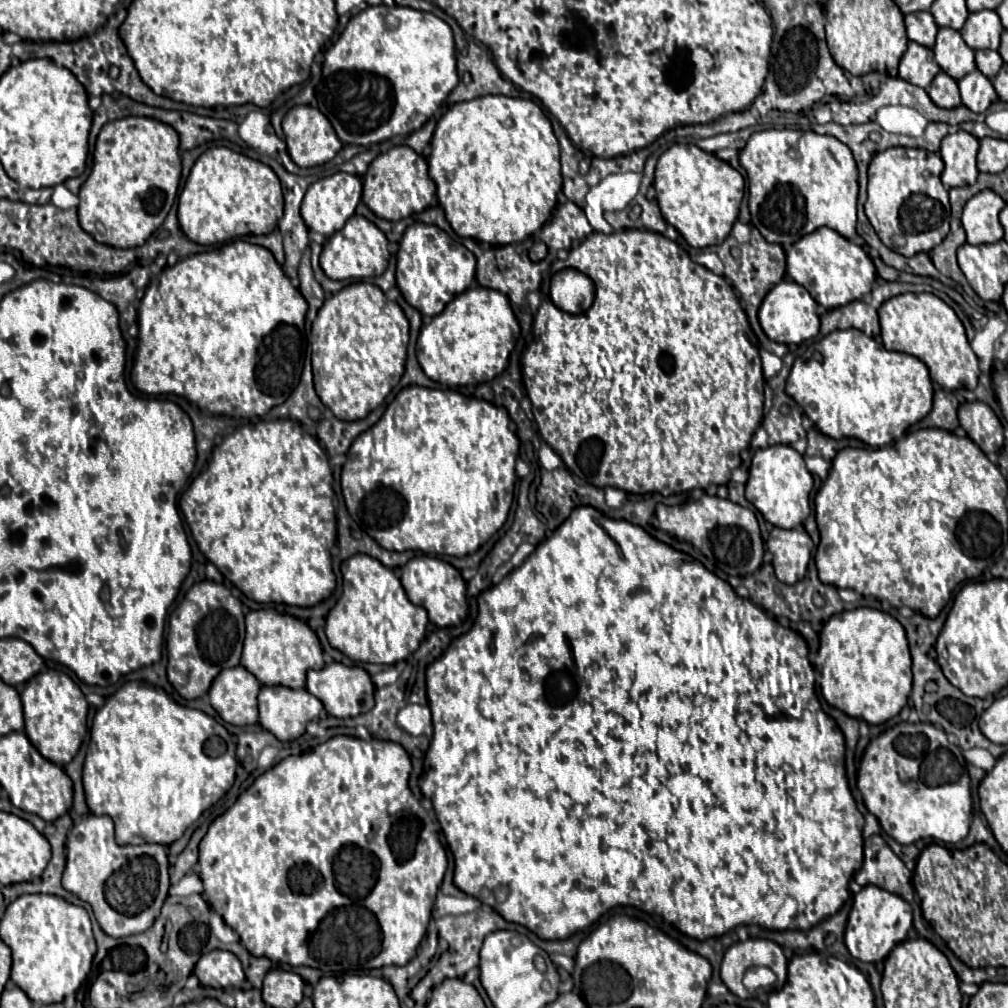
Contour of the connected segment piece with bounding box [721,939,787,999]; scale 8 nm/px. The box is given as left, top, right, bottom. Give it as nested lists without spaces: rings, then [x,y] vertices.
[[[747,939],[731,945],[725,951],[723,963],[721,963],[721,979],[729,987],[729,991],[741,999],[747,999],[749,993],[743,987],[743,973],[749,967],[765,965],[777,975],[777,983],[783,985],[787,977],[787,959],[783,955],[783,949],[769,941],[769,939]]]

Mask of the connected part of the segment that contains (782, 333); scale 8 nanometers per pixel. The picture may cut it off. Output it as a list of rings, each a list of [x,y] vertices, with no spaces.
[[[781,281],[777,283],[767,297],[761,303],[759,309],[759,323],[763,327],[763,331],[767,333],[767,337],[771,341],[777,343],[801,343],[807,341],[811,337],[815,337],[819,333],[819,315],[817,315],[817,303],[813,301],[813,297],[807,293],[807,289],[803,289],[801,285],[797,285],[795,281]]]

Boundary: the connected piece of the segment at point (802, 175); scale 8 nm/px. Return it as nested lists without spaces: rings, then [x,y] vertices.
[[[767,129],[753,133],[739,153],[749,179],[751,223],[769,243],[789,247],[819,227],[831,227],[853,239],[857,225],[857,167],[851,151],[829,135],[801,129]]]

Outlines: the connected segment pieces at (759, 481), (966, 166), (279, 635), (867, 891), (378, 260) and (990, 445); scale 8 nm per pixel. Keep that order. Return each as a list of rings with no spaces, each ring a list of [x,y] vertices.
[[[771,445],[767,449],[759,449],[753,455],[745,497],[757,507],[757,511],[771,525],[781,529],[799,527],[811,513],[811,505],[809,505],[811,489],[813,489],[813,477],[805,467],[803,457],[793,447]]]
[[[959,129],[943,139],[939,151],[945,163],[941,181],[947,189],[973,185],[977,181],[979,175],[977,151],[979,151],[979,139],[975,139],[967,131]]]
[[[275,609],[251,611],[245,617],[247,635],[243,641],[241,665],[257,677],[261,685],[281,685],[289,689],[303,689],[305,675],[309,669],[321,669],[325,665],[323,651],[317,635],[307,623],[291,617],[279,615]]]
[[[875,885],[863,887],[853,899],[844,933],[845,945],[852,957],[865,963],[879,963],[887,957],[887,953],[901,941],[905,941],[913,921],[913,909],[903,897],[895,897],[895,893],[887,893]]]
[[[353,215],[345,223],[345,227],[333,233],[329,241],[323,245],[319,263],[321,263],[321,269],[327,273],[327,277],[331,279],[367,279],[367,277],[381,275],[389,263],[387,237],[379,227],[375,227],[365,217]]]
[[[981,401],[963,403],[959,407],[959,421],[967,437],[975,441],[983,453],[997,453],[1003,447],[1003,427],[989,405]]]

